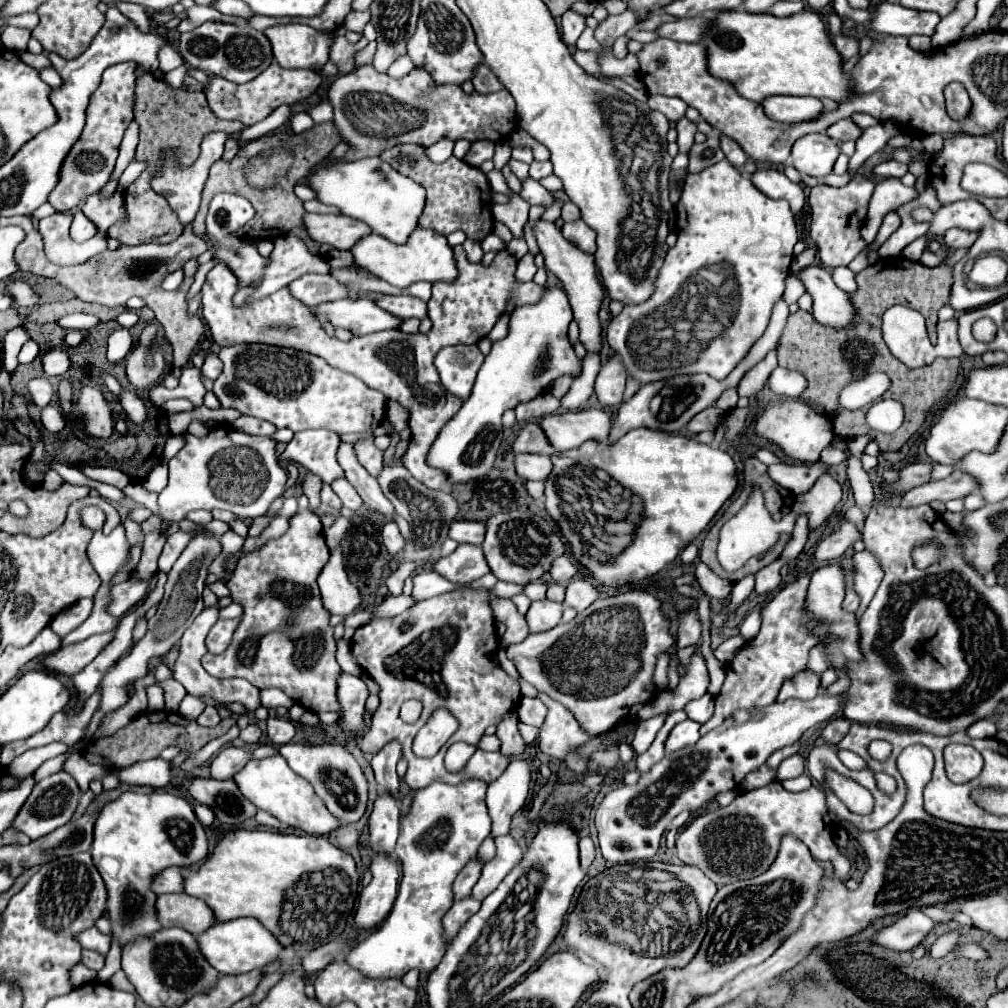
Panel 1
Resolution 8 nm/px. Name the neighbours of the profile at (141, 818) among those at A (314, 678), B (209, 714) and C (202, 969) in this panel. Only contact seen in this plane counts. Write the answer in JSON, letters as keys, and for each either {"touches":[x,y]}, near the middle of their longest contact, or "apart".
{"A":"apart","B":"apart","C":{"touches":[141,936]}}

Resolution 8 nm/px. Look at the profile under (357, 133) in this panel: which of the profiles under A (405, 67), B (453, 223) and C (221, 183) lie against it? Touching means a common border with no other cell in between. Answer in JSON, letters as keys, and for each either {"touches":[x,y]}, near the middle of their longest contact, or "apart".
{"A":{"touches":[399,77]},"B":{"touches":[402,143]},"C":{"touches":[336,129]}}

